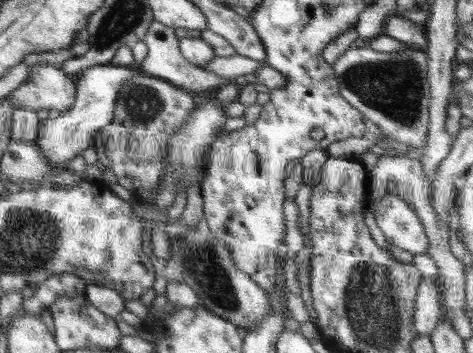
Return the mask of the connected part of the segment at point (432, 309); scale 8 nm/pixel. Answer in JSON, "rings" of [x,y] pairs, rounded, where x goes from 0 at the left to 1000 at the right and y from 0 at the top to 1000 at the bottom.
{"rings":[[[890,785],[882,816],[875,881],[875,935],[884,952],[909,949],[934,909],[928,822],[918,790]]]}

